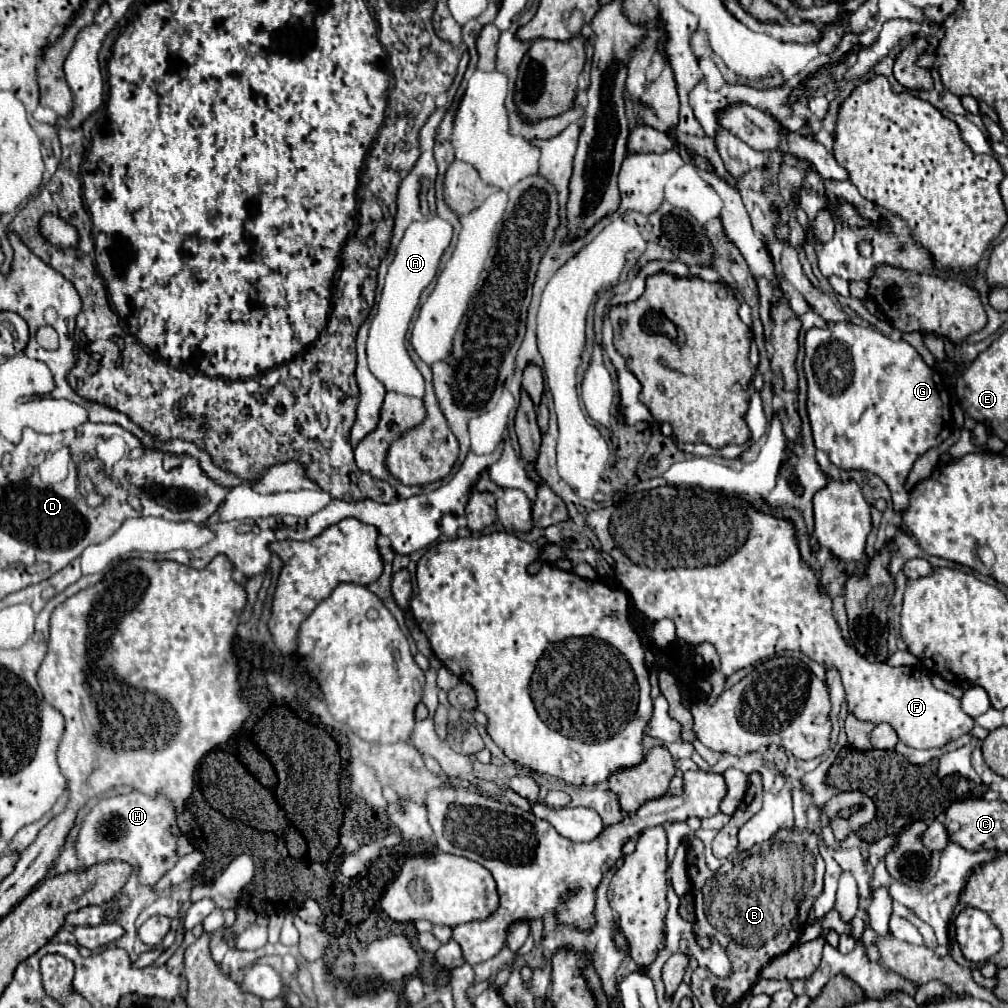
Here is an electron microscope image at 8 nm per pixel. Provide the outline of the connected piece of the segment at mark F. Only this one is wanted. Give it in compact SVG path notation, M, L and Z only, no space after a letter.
M603 508L589 512L587 526L597 534L601 542L601 550L609 552L617 566L617 580L625 588L625 592L631 596L635 608L649 620L659 622L663 618L669 618L675 622L677 638L689 646L697 646L701 642L709 642L715 646L719 658L721 658L721 672L725 676L731 676L735 670L751 666L763 658L777 656L777 652L787 650L799 650L807 654L811 660L823 664L825 668L835 666L841 672L841 680L847 692L847 706L849 712L855 714L859 720L867 720L873 724L887 722L897 732L899 740L911 748L941 748L951 740L959 740L961 736L969 734L975 726L975 720L967 716L961 710L961 702L943 692L937 690L929 676L919 672L917 668L901 666L893 668L887 662L881 664L869 664L861 654L857 654L853 648L849 648L841 636L841 628L833 618L833 606L827 594L815 584L815 572L801 560L795 532L791 522L773 518L771 514L763 514L757 510L751 510L751 534L747 534L747 542L743 544L743 550L737 550L731 558L723 560L719 566L705 566L705 568L647 568L647 566L635 566L619 546L615 546L615 540L611 538L611 514L615 510Z

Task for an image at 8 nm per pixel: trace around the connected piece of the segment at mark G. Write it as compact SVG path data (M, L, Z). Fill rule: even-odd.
M839 322L835 324L833 328L827 326L827 328L811 328L807 332L807 338L805 338L805 376L807 376L807 384L809 384L809 398L807 398L807 412L809 412L809 422L811 422L811 430L813 430L813 438L815 438L815 446L819 450L823 450L831 462L841 468L841 470L865 470L865 472L873 472L877 474L891 490L891 498L893 502L893 510L897 514L901 514L903 510L907 510L907 502L909 502L909 492L905 490L905 480L913 468L913 462L923 456L929 448L937 448L953 430L953 416L951 416L951 404L949 404L949 388L947 384L943 384L943 378L939 372L935 372L933 368L929 368L923 358L919 356L919 352L909 344L905 342L903 338L901 340L893 340L885 334L881 334L879 330L875 328L861 328L861 326L853 326L849 322ZM863 416L867 418L865 424L871 424L873 418L877 416L877 424L875 426L865 426L863 424Z

